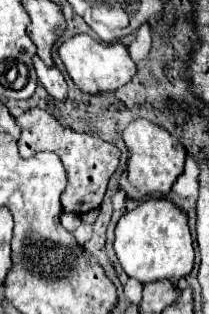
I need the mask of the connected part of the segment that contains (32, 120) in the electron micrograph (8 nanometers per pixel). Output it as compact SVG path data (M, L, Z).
M30 109L24 111L16 123L22 129L22 135L18 139L18 149L22 159L30 159L40 151L54 151L68 173L68 195L62 197L64 211L66 213L88 213L92 209L98 209L110 175L116 171L120 161L120 149L108 141L102 141L88 133L78 133L74 129L68 129L62 121L58 121L50 111L46 109Z

